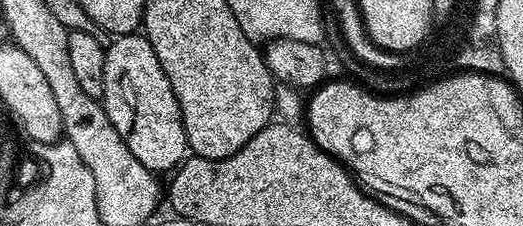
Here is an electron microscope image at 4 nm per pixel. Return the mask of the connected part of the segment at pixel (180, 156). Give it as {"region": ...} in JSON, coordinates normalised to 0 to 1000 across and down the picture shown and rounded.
{"region":[[[226,155],[203,199],[199,385],[191,442],[207,527],[214,527],[214,562],[222,562],[245,668],[252,668],[275,739],[310,774],[315,748],[331,757],[348,726],[359,646],[344,473],[329,367],[321,367],[321,332],[314,332],[314,296],[306,296],[306,261],[298,261],[298,226],[291,226],[275,155]]]}

